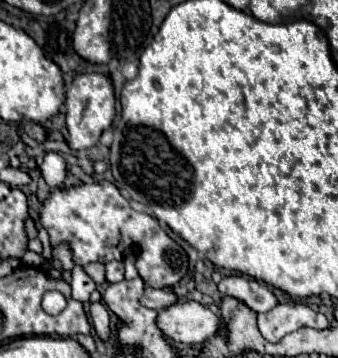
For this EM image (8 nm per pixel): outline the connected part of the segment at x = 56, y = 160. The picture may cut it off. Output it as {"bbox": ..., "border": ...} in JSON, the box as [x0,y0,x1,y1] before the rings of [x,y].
{"bbox":[39,152,67,188],"border":[[[47,152],[43,156],[43,162],[39,164],[41,176],[47,182],[47,186],[57,188],[59,184],[63,184],[65,174],[67,174],[67,166],[65,166],[65,158],[57,152]]]}

